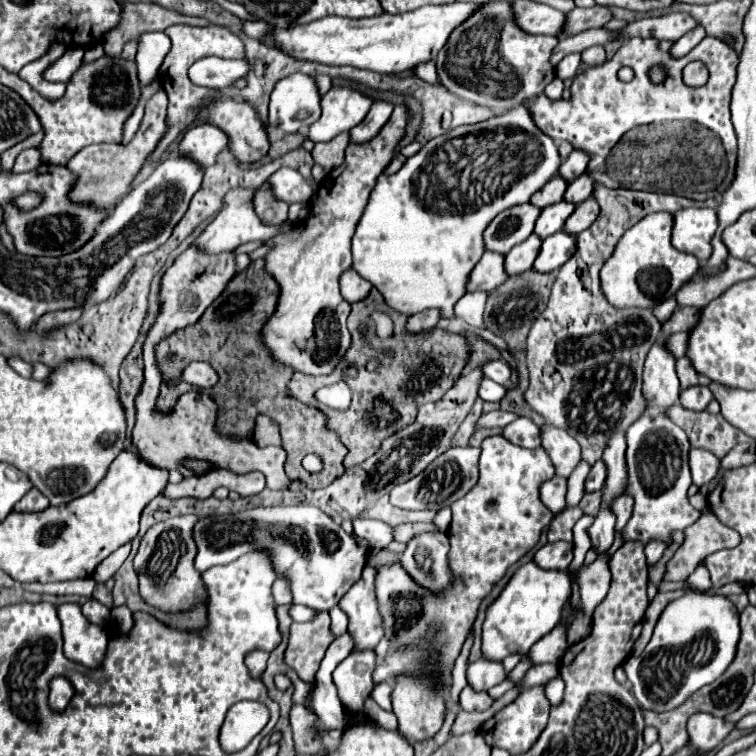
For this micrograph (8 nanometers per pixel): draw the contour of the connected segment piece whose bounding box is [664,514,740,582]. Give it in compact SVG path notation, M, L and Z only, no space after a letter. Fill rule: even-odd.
M704 514L696 524L684 530L686 538L682 546L676 550L672 560L666 564L664 580L686 580L688 574L696 568L696 564L722 548L734 548L740 544L738 532L722 526L714 514Z

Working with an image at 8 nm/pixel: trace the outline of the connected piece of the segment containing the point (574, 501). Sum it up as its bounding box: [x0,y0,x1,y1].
[566,460,590,506]

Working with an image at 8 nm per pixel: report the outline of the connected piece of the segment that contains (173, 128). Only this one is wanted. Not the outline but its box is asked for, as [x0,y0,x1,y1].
[148,24,244,162]

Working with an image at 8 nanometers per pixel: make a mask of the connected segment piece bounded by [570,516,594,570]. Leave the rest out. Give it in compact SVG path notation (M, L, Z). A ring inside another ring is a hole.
M582 516L576 526L574 526L574 560L570 564L570 570L580 568L584 562L586 552L590 550L590 540L588 540L588 526L592 526L594 518L592 516Z

